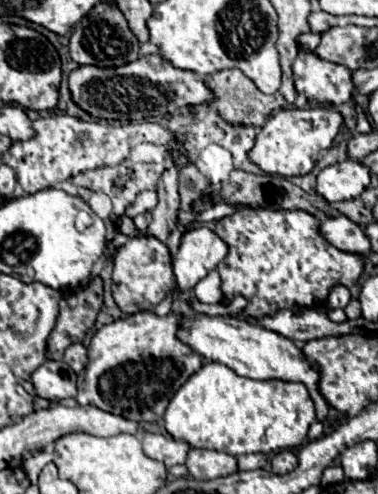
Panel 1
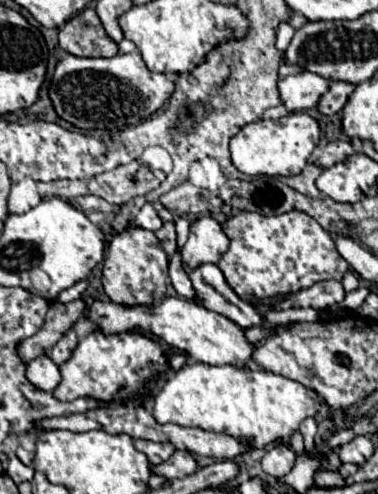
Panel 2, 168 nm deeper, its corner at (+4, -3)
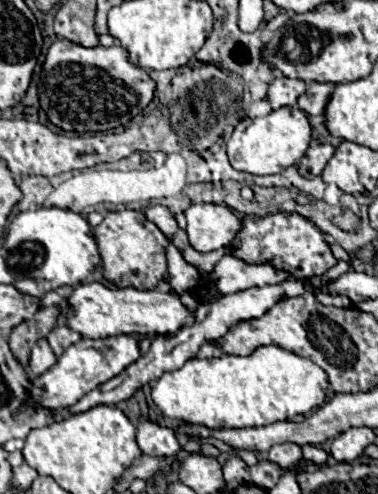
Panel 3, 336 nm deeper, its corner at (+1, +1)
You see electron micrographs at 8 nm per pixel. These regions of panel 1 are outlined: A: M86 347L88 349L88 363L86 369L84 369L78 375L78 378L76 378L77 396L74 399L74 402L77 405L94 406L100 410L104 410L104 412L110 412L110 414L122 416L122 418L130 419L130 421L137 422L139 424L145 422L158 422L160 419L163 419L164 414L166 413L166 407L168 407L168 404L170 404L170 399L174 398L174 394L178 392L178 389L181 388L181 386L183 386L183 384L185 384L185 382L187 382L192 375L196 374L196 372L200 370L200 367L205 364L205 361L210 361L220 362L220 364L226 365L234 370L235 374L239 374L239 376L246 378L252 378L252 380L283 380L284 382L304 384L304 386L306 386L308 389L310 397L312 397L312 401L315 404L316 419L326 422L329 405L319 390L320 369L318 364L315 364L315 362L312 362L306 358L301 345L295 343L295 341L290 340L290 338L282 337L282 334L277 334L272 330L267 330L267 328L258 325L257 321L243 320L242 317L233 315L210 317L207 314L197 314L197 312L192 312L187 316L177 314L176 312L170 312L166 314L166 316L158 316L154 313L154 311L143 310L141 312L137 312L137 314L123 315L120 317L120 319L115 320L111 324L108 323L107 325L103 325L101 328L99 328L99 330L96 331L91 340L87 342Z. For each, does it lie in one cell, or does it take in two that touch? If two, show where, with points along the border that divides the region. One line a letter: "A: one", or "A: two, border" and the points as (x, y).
A: two, border (183, 316), (176, 334), (204, 361)

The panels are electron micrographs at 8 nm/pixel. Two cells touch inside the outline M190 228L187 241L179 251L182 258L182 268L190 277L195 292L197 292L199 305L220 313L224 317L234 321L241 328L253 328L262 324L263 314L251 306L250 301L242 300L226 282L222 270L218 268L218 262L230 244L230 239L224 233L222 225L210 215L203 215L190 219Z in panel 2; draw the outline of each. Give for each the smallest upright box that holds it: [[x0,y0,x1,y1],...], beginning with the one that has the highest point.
[[179,215,230,268],[182,263,263,328]]

